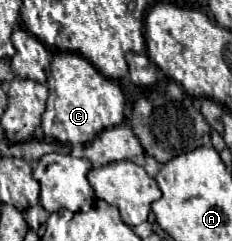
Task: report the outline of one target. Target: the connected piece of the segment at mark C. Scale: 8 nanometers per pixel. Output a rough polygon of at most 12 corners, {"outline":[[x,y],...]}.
{"outline":[[76,53],[52,59],[42,131],[88,143],[124,121],[124,93]]}

